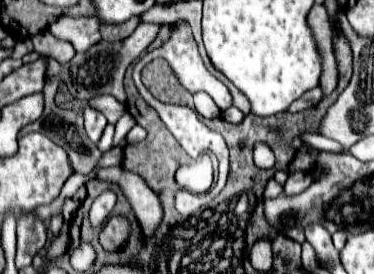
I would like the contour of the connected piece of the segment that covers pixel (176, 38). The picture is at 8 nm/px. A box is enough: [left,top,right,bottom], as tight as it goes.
[133,20,231,110]

